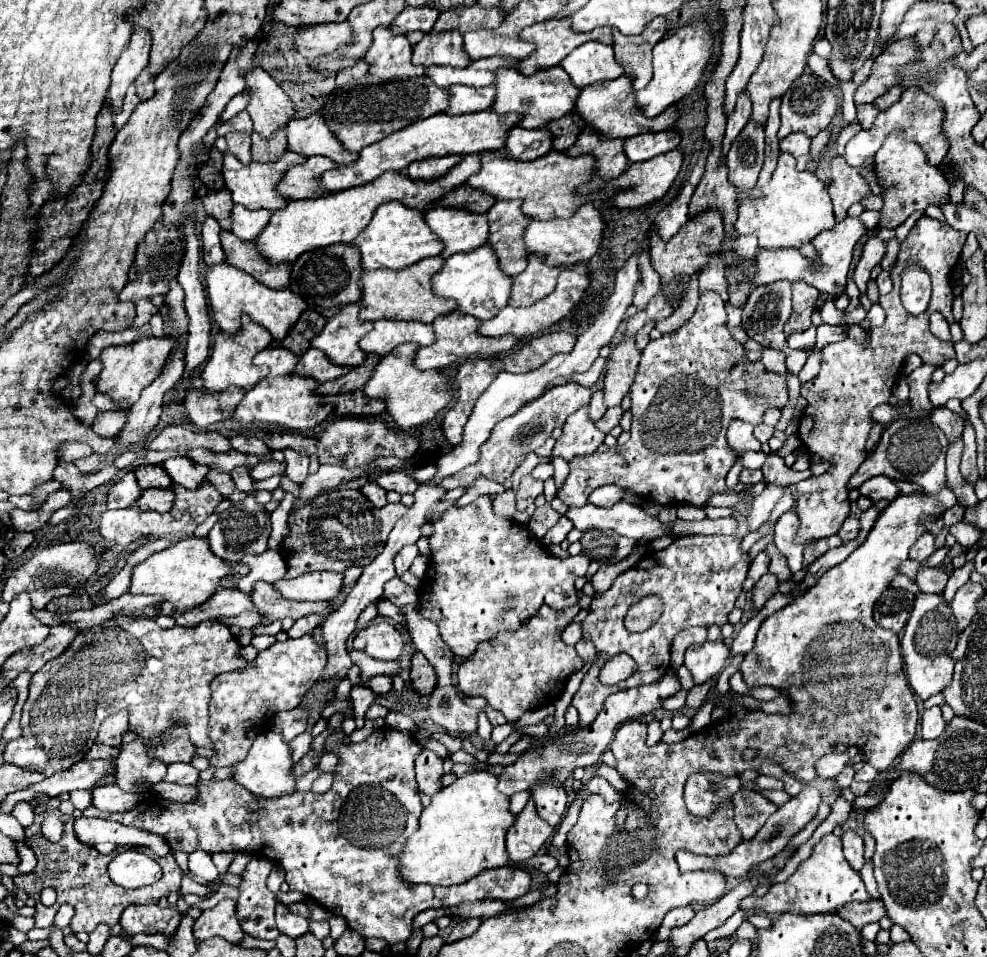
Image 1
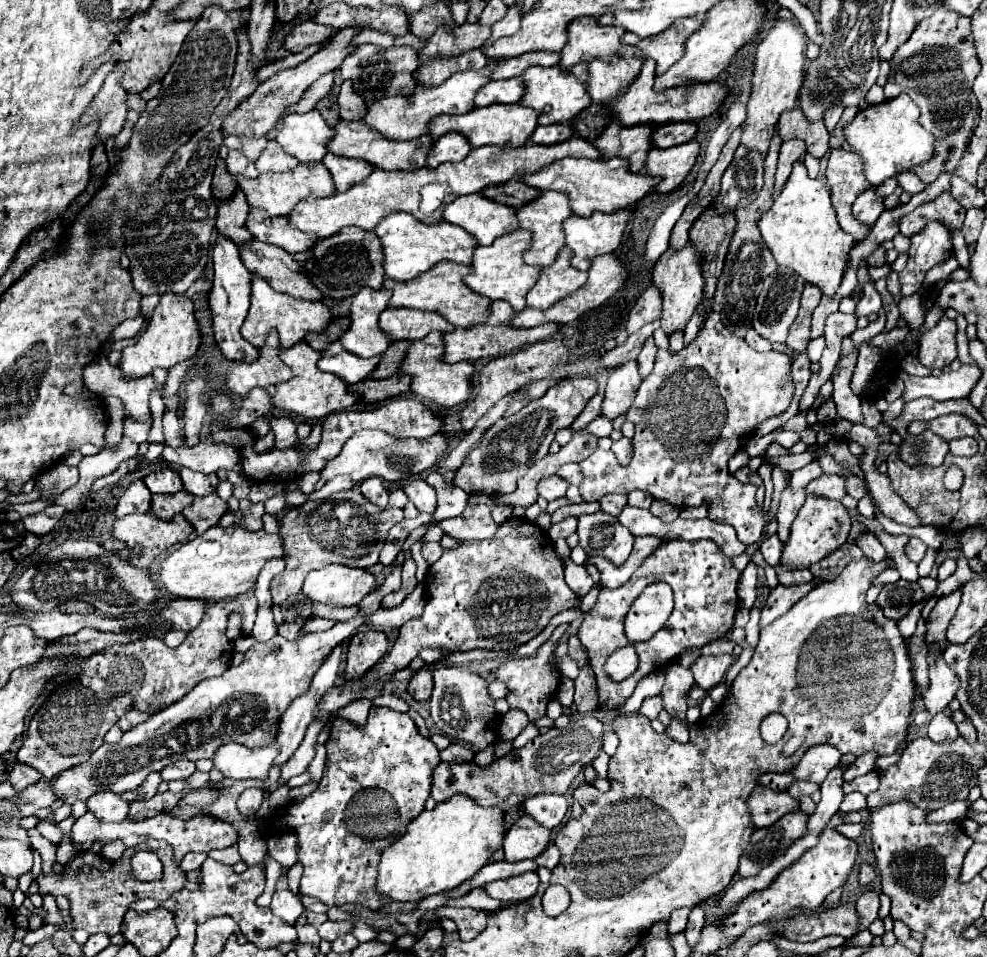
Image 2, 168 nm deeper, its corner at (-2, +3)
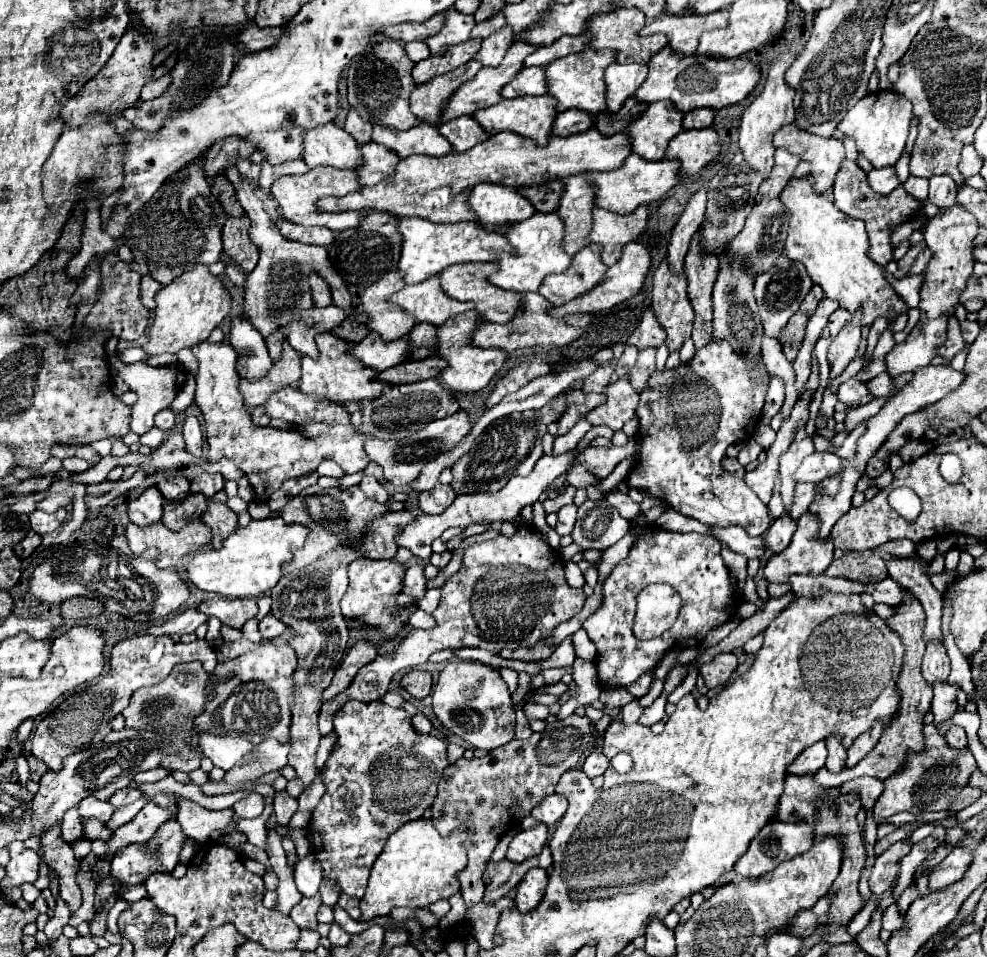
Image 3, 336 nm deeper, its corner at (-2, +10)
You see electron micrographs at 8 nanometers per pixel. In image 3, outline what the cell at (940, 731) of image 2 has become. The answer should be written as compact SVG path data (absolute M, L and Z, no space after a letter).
M951 726L949 732L945 734L945 738L947 738L951 748L959 748L961 750L961 748L967 746L967 736L965 736L965 730L961 726Z

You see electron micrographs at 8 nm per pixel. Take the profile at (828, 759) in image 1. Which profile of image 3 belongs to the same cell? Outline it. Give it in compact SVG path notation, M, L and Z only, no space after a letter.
M815 742L815 746L803 750L803 754L799 754L799 758L795 758L795 762L787 770L789 774L797 774L797 776L815 774L819 768L825 766L825 758L827 758L825 742Z

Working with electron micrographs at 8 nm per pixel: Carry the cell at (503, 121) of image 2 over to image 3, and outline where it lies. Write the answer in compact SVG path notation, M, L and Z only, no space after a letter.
M549 94L545 96L521 96L515 100L501 100L495 106L483 108L479 112L475 112L475 120L487 130L487 134L499 134L499 132L515 132L519 136L531 138L535 140L539 146L547 146L547 142L551 140L551 122L555 122L555 98L551 98Z

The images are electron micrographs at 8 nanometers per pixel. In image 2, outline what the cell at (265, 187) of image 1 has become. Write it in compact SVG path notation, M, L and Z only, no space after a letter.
M299 163L295 167L295 171L285 171L285 173L263 173L259 175L257 179L247 179L245 175L235 175L239 187L243 189L247 201L251 207L259 207L259 209L265 209L269 215L289 215L291 209L301 201L301 199L307 199L307 197L329 197L335 193L335 187L333 187L333 181L331 181L331 175L329 171L325 169L323 163L319 165L303 165Z

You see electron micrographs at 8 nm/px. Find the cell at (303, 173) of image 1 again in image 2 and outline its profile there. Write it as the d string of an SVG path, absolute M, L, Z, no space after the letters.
M327 153L321 163L329 169L329 173L333 177L335 193L343 193L349 187L361 183L373 171L373 165L369 165L367 161L337 157L333 153Z

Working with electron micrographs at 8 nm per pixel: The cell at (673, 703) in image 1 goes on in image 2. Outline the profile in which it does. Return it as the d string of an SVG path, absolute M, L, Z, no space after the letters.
M655 695L655 697L649 697L643 701L639 713L645 715L647 719L655 719L661 709L663 709L663 699L661 699L661 695Z

